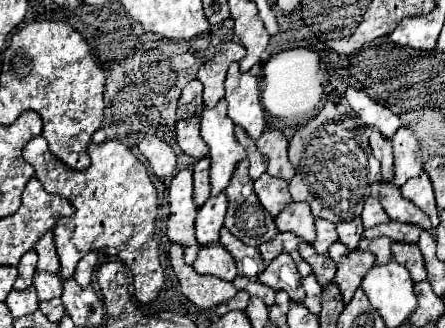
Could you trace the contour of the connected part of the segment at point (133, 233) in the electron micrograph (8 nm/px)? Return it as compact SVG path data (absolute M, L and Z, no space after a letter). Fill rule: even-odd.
M33 137L23 147L23 159L35 167L35 177L41 181L43 189L47 193L57 193L57 195L65 197L75 207L75 213L71 217L59 219L57 225L53 227L55 245L57 245L57 253L61 259L61 277L63 279L73 277L73 271L75 271L73 267L89 251L103 251L107 255L119 257L119 261L123 261L131 269L137 301L149 303L159 295L163 281L165 281L163 267L161 267L159 253L157 253L157 241L153 239L153 231L155 231L153 223L155 223L155 215L157 215L157 207L159 207L157 191L147 175L147 167L121 141L113 139L113 141L103 141L103 143L91 143L89 157L91 157L91 165L87 169L73 171L71 167L67 167L65 163L61 163L57 157L51 155L47 141L43 137Z

